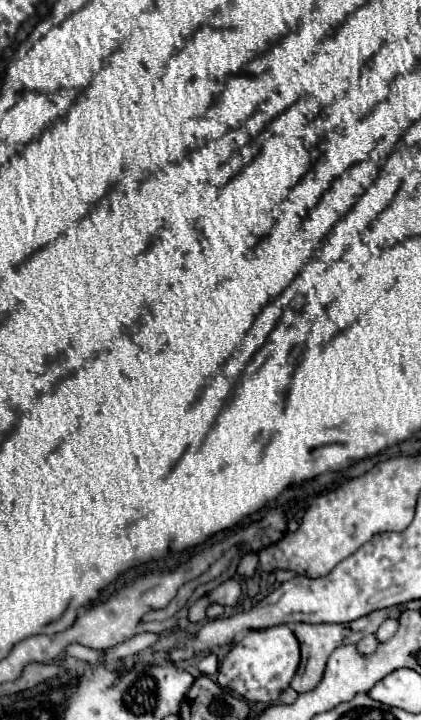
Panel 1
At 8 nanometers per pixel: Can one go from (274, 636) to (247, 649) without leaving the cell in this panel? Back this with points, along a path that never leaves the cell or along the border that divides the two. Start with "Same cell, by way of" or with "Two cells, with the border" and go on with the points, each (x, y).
Same cell, by way of (254, 656)

